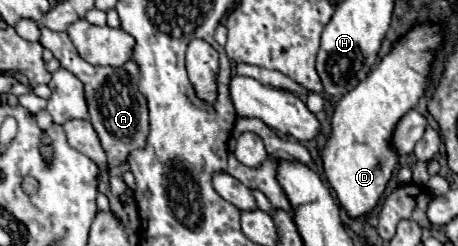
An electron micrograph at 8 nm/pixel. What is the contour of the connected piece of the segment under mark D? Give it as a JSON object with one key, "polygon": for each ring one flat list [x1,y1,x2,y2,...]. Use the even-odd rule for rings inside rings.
{"polygon":[[414,26,388,56,354,90,342,96,332,116,332,136,322,152,324,172,348,216,370,212,382,196,394,168,396,152,388,146,396,122,416,106,428,86,434,52,442,44,440,26]]}

